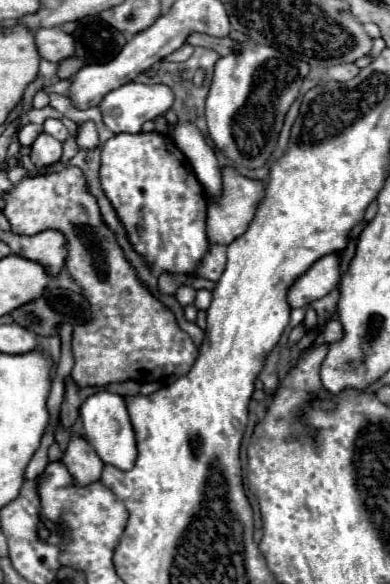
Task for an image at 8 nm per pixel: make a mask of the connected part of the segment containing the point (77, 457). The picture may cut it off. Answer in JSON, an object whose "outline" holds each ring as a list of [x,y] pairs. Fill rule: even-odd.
{"outline":[[[71,438],[63,456],[63,464],[67,466],[77,486],[89,486],[101,478],[103,462],[83,438]]]}

